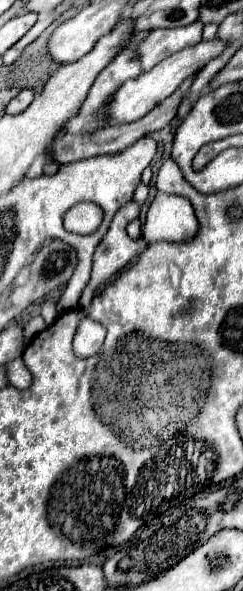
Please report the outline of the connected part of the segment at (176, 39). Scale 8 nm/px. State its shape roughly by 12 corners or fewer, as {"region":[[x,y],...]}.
{"region":[[203,24],[153,30],[137,48],[143,70],[201,42]]}

